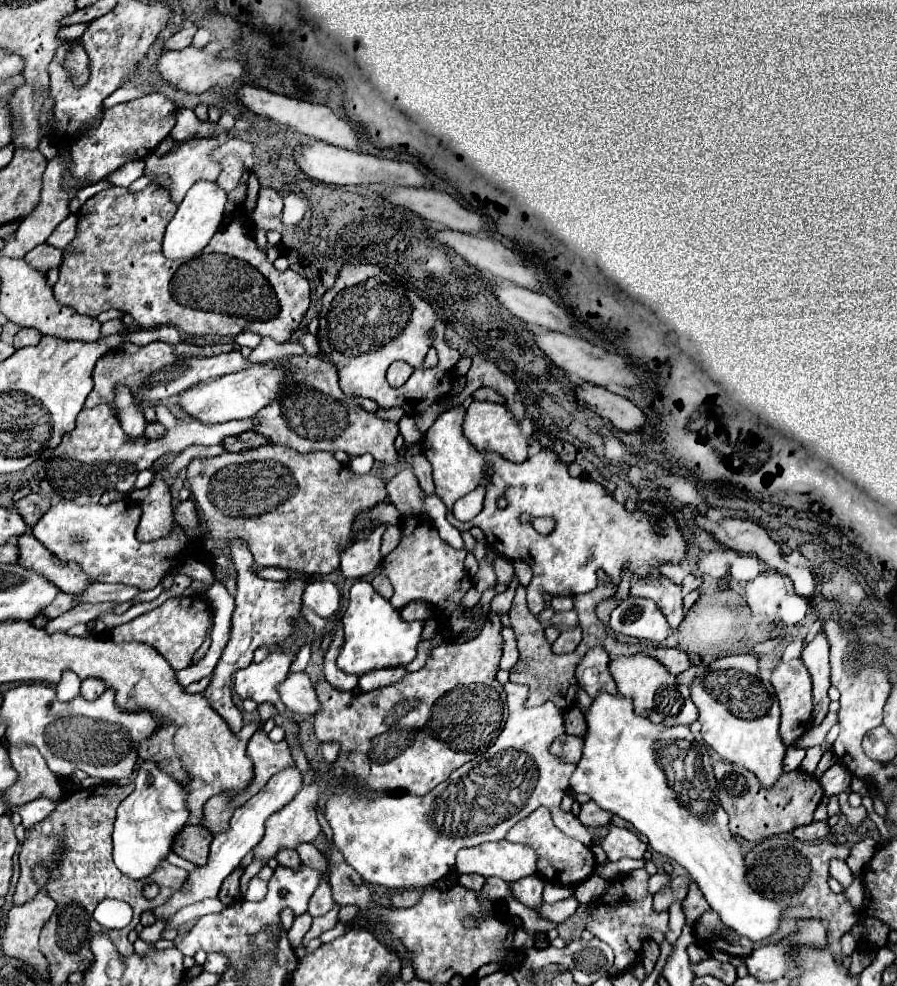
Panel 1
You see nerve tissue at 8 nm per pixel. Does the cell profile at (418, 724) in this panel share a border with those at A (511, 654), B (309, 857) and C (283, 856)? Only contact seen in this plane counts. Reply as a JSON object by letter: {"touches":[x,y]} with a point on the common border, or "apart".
{"A":{"touches":[501,647]},"B":{"touches":[303,841]},"C":{"touches":[283,847]}}

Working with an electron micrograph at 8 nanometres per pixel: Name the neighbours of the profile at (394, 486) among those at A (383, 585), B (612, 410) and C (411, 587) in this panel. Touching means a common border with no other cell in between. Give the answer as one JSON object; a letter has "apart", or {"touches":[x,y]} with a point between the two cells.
{"A":"apart","B":"apart","C":{"touches":[414,515]}}

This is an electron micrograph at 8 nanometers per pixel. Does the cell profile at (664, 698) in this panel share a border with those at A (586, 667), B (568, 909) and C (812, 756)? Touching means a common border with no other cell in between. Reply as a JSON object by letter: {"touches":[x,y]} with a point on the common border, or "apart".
{"A":{"touches":[611,675]},"B":"apart","C":"apart"}

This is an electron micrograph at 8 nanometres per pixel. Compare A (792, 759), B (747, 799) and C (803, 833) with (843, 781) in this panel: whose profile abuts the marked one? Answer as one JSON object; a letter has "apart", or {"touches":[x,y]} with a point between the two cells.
{"A":"apart","B":{"touches":[821,786]},"C":"apart"}

